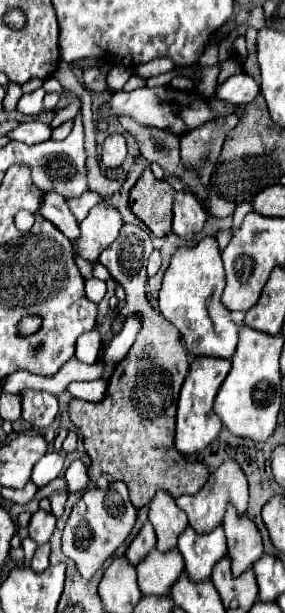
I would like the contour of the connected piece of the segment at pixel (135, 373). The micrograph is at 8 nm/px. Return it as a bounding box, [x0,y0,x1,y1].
[69,224,209,508]

